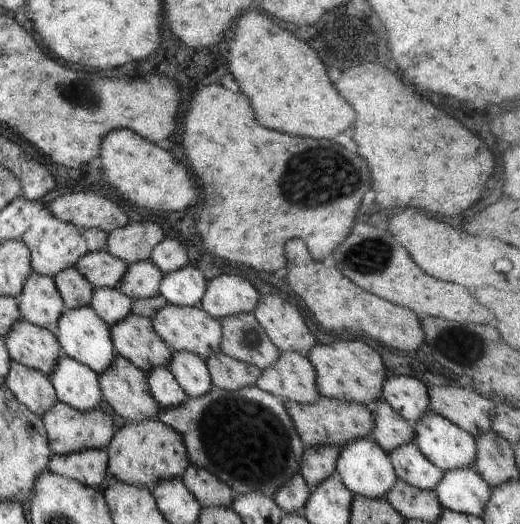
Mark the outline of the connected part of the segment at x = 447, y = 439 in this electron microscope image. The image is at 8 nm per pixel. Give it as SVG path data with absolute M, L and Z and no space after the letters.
M426 412L414 425L414 442L432 464L443 472L473 467L476 460L475 438L450 420Z

